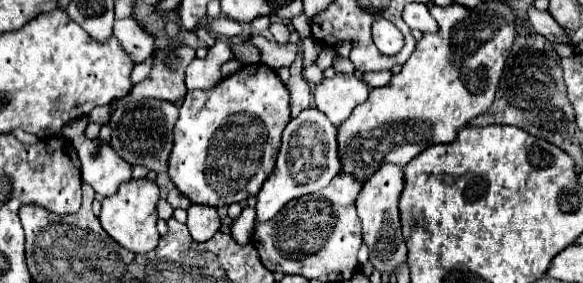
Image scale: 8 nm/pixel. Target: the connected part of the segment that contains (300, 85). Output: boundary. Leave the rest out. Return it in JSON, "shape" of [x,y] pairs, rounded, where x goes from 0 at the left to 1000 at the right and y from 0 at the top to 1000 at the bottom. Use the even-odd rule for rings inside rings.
{"shape":[[[504,216],[497,230],[497,286],[491,293],[497,343],[501,343],[501,413],[508,413],[508,399],[515,399],[518,385],[528,385],[535,364],[535,329],[528,293],[518,279],[518,216]]]}

